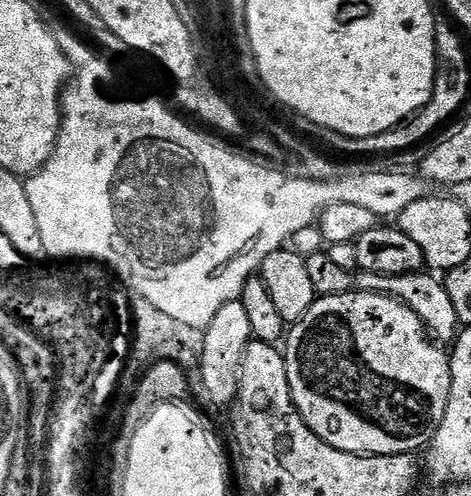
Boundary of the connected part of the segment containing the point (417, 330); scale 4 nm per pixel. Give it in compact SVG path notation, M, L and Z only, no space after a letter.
M355 289L341 295L321 295L298 322L291 324L286 335L287 343L288 347L283 348L283 353L292 400L304 424L318 437L322 437L326 445L334 445L334 449L342 449L355 455L407 455L419 452L419 447L427 448L431 444L438 425L442 425L446 417L446 405L452 392L452 360L449 352L430 338L424 329L423 321L418 317L418 313L414 313L414 309L398 302L397 299Z

